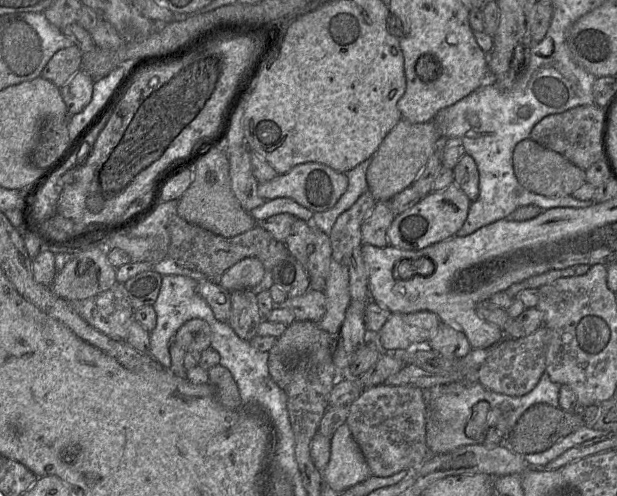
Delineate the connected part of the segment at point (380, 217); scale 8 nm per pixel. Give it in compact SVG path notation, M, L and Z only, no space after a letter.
M377 201L361 226L363 244L381 248L388 246L387 230L394 218L388 201Z

